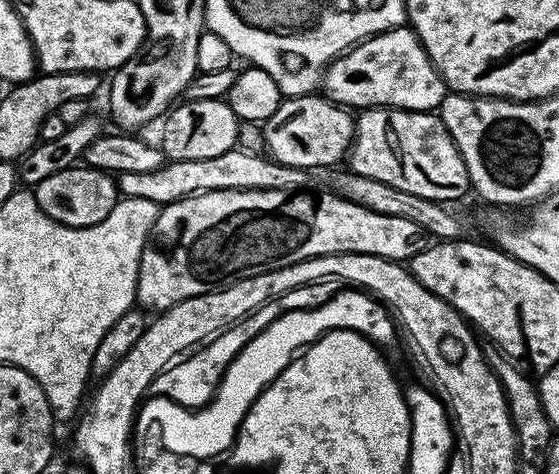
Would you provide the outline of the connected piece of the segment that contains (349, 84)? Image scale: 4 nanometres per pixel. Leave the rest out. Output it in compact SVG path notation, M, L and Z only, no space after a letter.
M410 27L376 33L375 36L360 41L358 45L352 45L346 53L336 57L328 65L321 89L335 104L355 111L390 107L411 109L415 113L438 110L449 92L443 83L443 77L423 50L419 36Z

